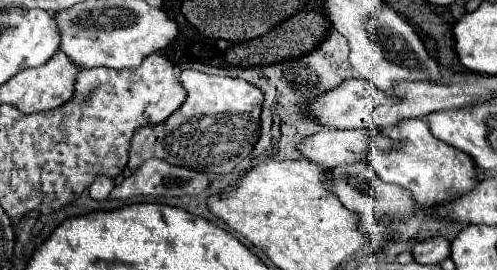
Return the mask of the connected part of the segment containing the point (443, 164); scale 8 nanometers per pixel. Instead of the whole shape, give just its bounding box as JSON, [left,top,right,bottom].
[368,119,476,205]

